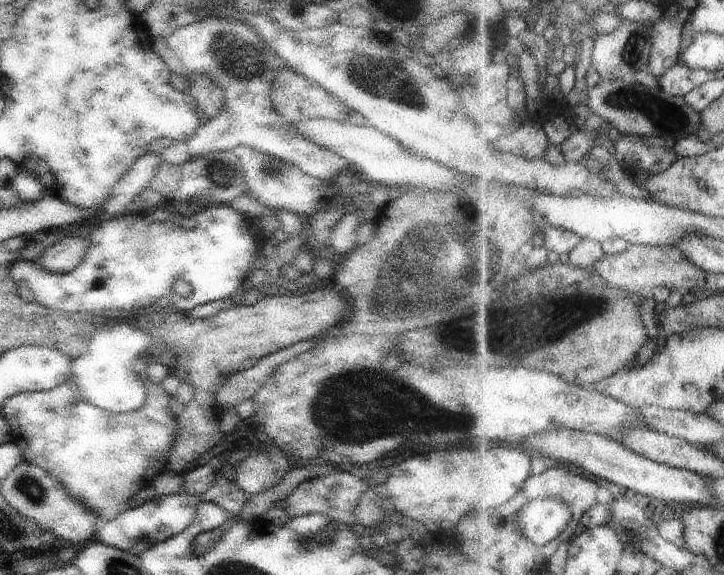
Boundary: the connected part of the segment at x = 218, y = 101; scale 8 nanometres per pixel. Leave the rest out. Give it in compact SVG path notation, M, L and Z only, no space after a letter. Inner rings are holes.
M211 76L192 77L188 94L193 96L200 110L210 119L220 114L224 104L224 91Z

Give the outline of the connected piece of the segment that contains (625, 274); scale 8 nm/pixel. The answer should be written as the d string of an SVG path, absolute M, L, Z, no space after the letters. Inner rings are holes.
M631 244L628 250L620 254L607 255L606 258L599 260L594 267L596 272L610 286L620 287L632 292L651 292L654 288L665 286L687 293L702 282L706 284L708 274L702 267L696 266L694 261L689 259L677 246L672 244Z

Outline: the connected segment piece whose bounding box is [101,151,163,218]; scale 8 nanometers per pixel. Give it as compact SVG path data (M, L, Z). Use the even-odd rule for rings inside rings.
M151 151L138 158L112 189L109 199L101 206L103 212L112 218L122 217L124 210L130 206L130 202L138 194L145 192L146 188L150 188L162 161L161 155Z

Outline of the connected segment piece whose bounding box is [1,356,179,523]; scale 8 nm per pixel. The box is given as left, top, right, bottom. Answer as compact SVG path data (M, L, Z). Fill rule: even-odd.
M138 356L133 360L133 369L146 389L146 400L142 408L125 413L100 410L82 402L71 386L71 380L49 391L18 393L5 400L2 414L8 421L11 442L23 454L23 460L31 462L54 478L57 478L76 500L92 509L100 523L115 519L130 509L134 494L153 484L154 479L168 469L168 459L174 446L179 428L177 418L170 409L171 397L164 392L160 383L154 383L146 374L147 362Z

